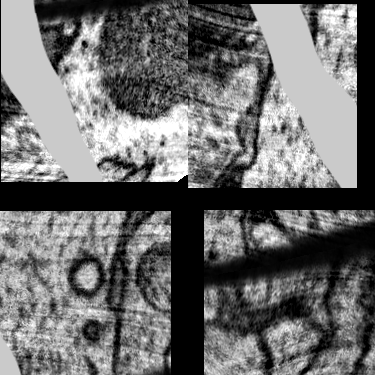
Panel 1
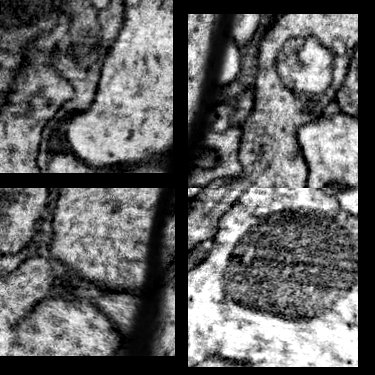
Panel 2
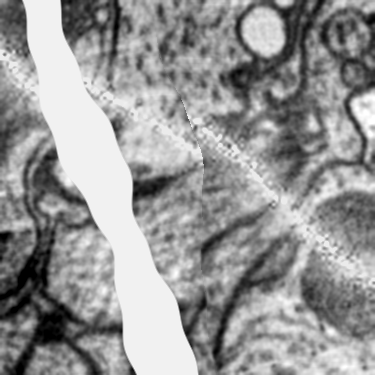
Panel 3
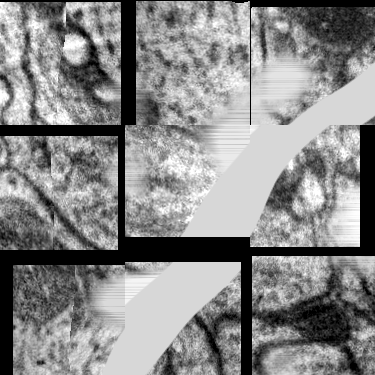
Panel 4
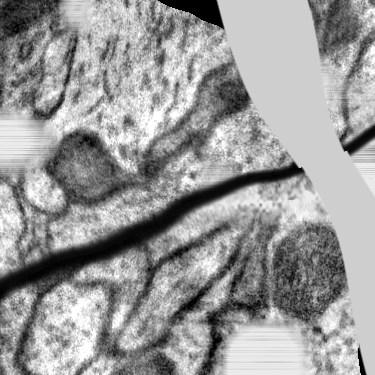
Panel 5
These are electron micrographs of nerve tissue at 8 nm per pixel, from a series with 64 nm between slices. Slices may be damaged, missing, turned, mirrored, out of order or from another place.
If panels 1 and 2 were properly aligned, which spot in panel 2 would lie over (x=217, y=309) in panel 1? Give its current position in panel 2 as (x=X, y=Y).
(x=42, y=289)

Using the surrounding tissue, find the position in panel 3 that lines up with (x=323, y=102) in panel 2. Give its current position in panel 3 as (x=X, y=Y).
(x=367, y=70)

